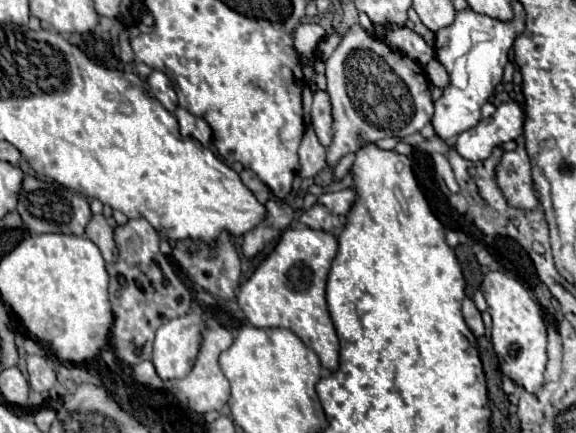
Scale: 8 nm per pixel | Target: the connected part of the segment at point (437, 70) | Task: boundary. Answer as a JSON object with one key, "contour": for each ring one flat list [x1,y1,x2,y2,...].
{"contour":[[431,60,431,62,427,64,427,68,425,68,425,74,429,76,431,84,437,86,437,88,445,88,445,86,449,84,449,74,447,74,447,70,441,66,439,60]]}

